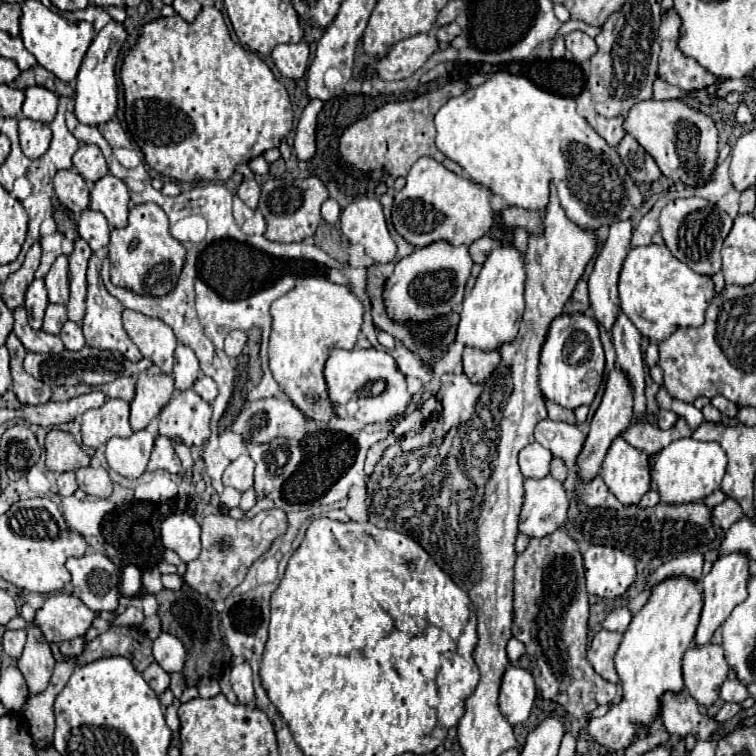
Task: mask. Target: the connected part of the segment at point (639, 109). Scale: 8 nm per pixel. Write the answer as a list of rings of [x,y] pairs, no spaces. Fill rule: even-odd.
[[[649,99],[631,107],[625,119],[625,131],[631,133],[639,145],[655,159],[661,173],[669,181],[683,183],[687,187],[703,187],[707,181],[711,181],[719,155],[719,133],[709,115],[691,109],[683,101]]]

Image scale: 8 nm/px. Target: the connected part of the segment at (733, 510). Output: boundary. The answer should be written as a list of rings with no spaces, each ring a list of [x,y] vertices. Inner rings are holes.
[[[725,499],[711,511],[711,521],[713,525],[719,525],[723,531],[727,531],[735,521],[743,517],[743,511],[735,499]]]

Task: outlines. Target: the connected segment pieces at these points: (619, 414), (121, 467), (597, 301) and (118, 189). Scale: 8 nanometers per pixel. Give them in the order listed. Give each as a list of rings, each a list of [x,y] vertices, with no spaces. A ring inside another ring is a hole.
[[[615,367],[613,371],[609,371],[607,375],[607,385],[605,385],[605,395],[603,401],[599,405],[599,409],[595,411],[593,419],[591,419],[591,429],[587,435],[587,441],[583,445],[583,451],[577,459],[579,465],[579,475],[583,479],[591,479],[599,473],[601,463],[605,459],[605,453],[609,449],[609,445],[613,443],[615,437],[621,435],[621,431],[625,431],[631,423],[631,415],[633,415],[633,389],[631,389],[631,381],[627,377],[627,373],[621,367]]]
[[[143,429],[127,439],[121,437],[109,439],[105,457],[113,471],[117,471],[127,479],[137,479],[147,469],[147,461],[151,457],[153,445],[155,445],[155,437],[147,429]]]
[[[633,219],[627,221],[617,221],[615,225],[609,227],[609,237],[603,243],[603,249],[595,261],[593,273],[589,275],[589,299],[591,299],[591,309],[593,315],[599,319],[599,323],[603,323],[603,327],[607,331],[611,331],[611,325],[619,313],[619,295],[617,295],[617,283],[619,283],[619,273],[623,267],[623,261],[627,257],[629,251],[629,243],[631,243],[631,235],[633,235]]]
[[[113,175],[99,179],[93,185],[89,207],[103,213],[113,229],[123,229],[129,217],[129,189],[125,181]]]

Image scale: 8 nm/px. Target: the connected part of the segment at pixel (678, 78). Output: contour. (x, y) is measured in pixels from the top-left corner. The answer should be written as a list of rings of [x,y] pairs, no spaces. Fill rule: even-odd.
[[[671,7],[663,13],[659,39],[661,39],[661,53],[659,53],[659,77],[671,85],[681,87],[683,91],[697,91],[717,85],[719,81],[727,81],[715,77],[711,71],[703,69],[695,59],[683,55],[679,49],[681,37],[681,17]]]

